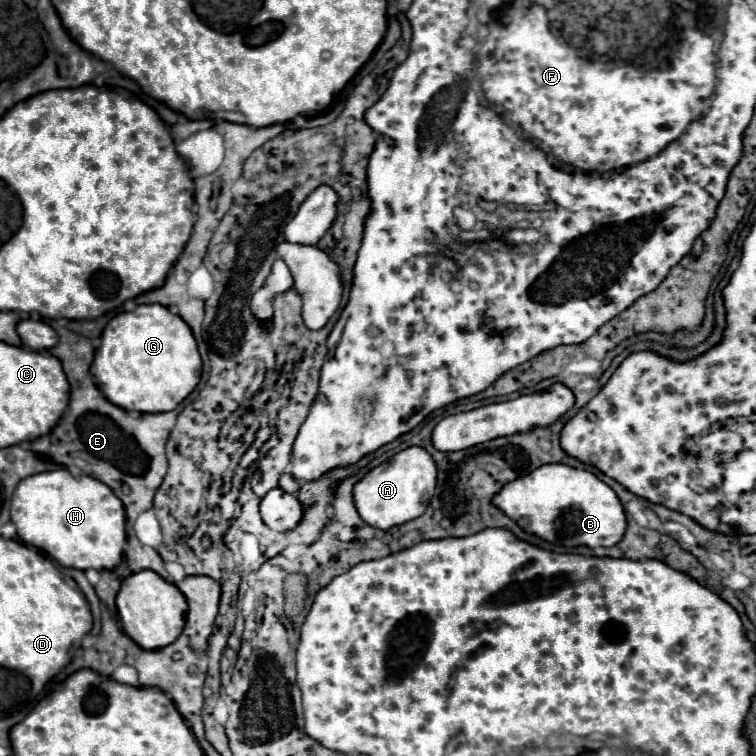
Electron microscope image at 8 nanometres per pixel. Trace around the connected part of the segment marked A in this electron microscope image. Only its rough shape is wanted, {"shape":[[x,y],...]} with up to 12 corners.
{"shape":[[409,446],[355,486],[359,516],[389,530],[421,516],[437,466]]}

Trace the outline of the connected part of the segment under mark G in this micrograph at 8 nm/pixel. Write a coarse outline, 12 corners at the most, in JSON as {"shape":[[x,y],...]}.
{"shape":[[161,304],[109,320],[91,374],[111,404],[175,410],[201,380]]}

